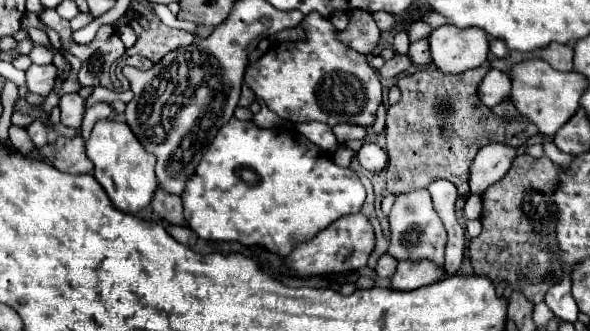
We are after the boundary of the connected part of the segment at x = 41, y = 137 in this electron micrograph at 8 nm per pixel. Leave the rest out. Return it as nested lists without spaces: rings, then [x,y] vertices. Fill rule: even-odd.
[[[33,121],[29,127],[27,127],[27,133],[33,141],[35,147],[45,147],[47,145],[47,129],[43,127],[41,121]]]

